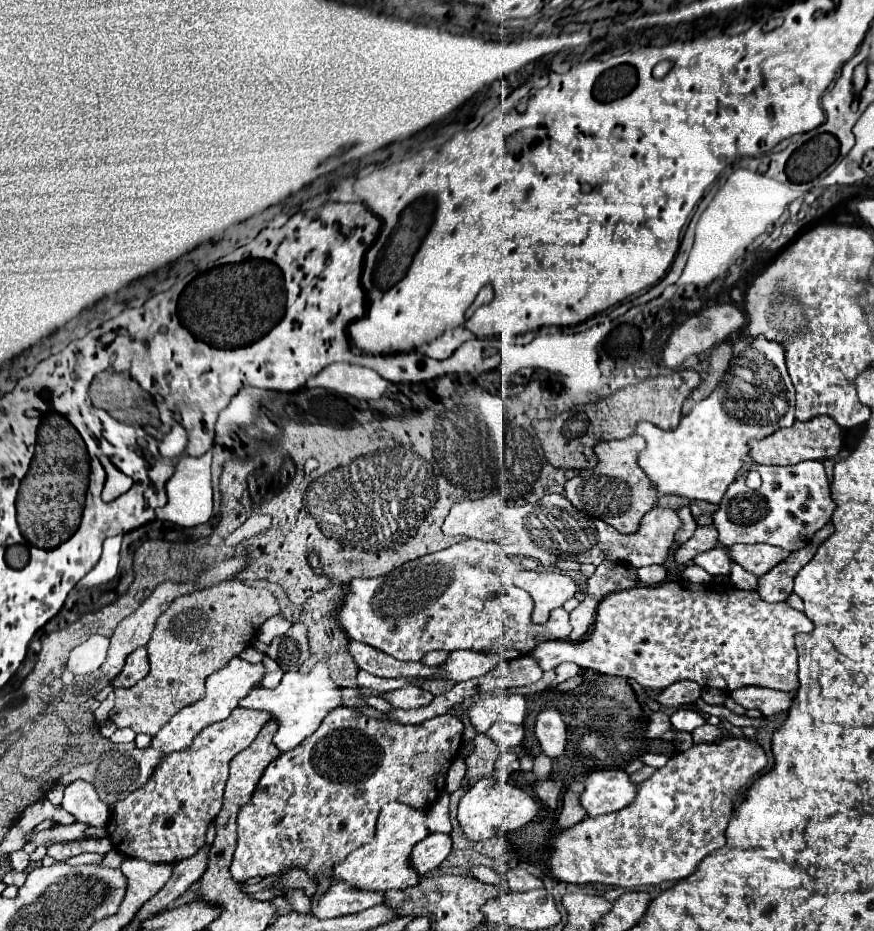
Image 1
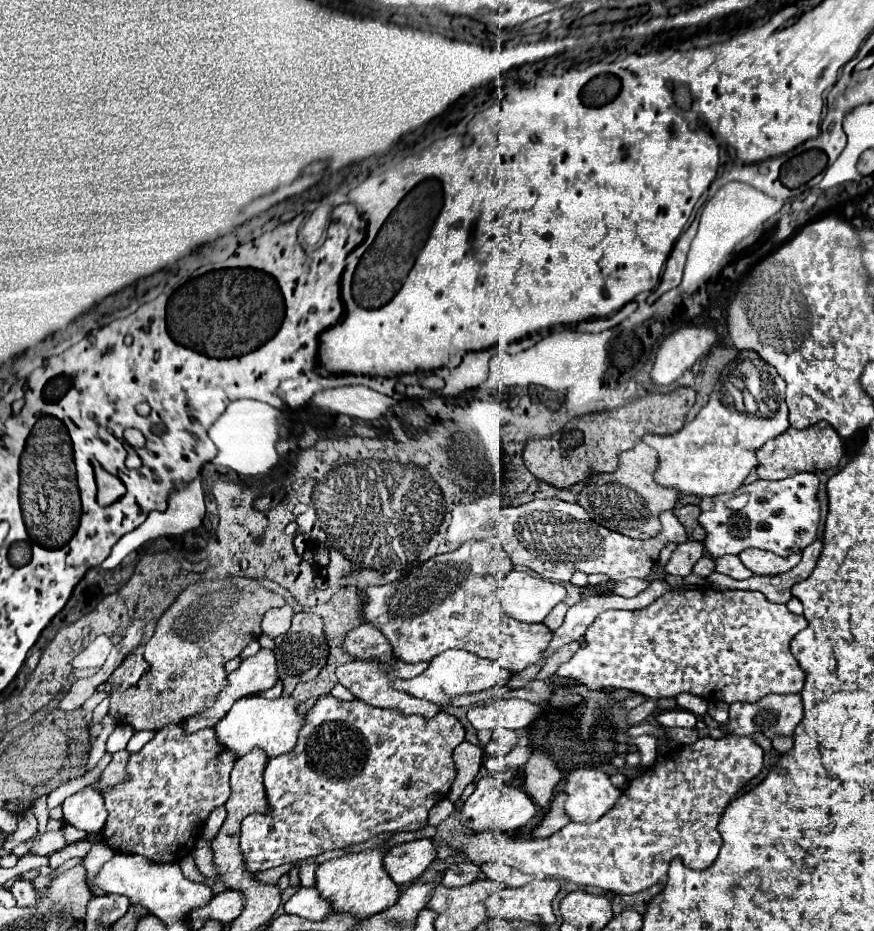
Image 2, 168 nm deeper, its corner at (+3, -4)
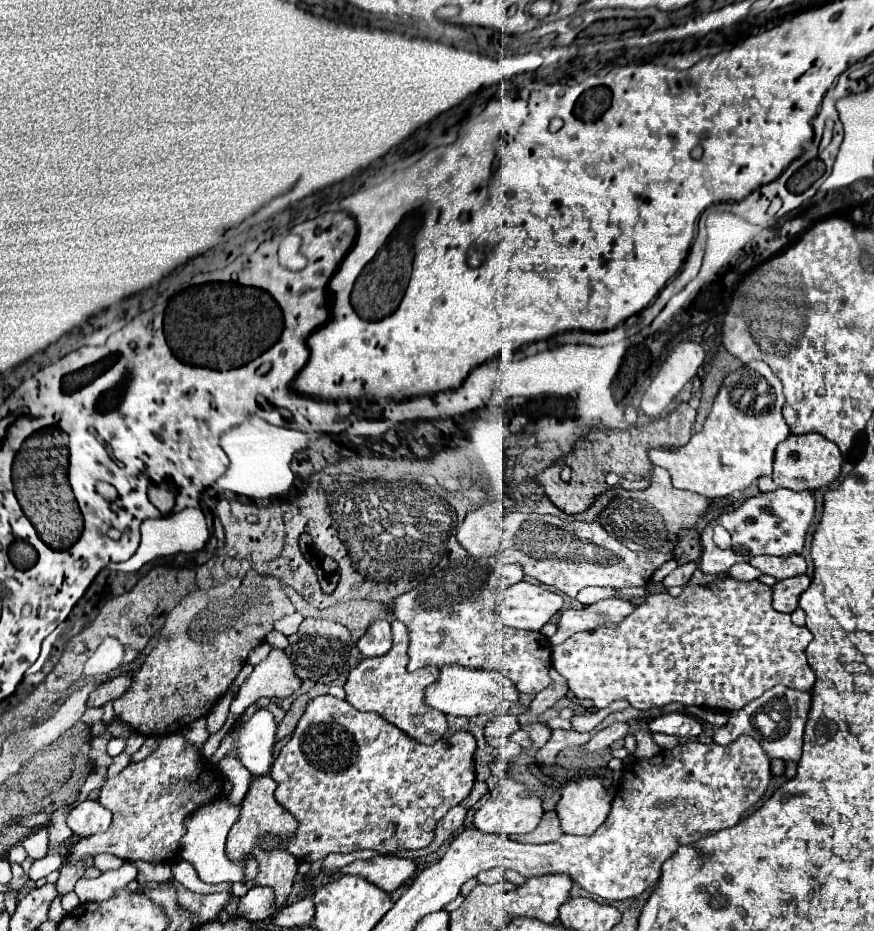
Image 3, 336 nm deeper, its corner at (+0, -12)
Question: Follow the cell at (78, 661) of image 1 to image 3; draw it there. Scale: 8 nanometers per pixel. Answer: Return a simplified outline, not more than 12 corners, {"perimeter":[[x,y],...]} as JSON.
{"perimeter":[[105,637],[85,663],[87,677],[123,665],[123,643]]}

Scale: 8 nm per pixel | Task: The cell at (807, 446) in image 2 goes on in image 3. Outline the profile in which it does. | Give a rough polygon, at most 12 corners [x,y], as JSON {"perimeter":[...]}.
{"perimeter":[[819,433],[789,435],[761,493],[815,491],[833,483],[843,457]]}

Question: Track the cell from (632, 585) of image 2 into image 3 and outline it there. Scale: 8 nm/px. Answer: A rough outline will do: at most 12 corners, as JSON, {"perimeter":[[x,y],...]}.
{"perimeter":[[603,599],[567,609],[549,639],[559,645],[575,633],[619,625],[633,611],[625,599]]}

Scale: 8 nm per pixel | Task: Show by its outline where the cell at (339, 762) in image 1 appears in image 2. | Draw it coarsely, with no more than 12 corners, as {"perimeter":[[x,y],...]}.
{"perimeter":[[320,697],[242,821],[260,873],[426,827],[462,723]]}

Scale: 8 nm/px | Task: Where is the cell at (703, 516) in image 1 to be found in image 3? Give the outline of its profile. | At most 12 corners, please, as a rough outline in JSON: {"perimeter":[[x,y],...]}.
{"perimeter":[[683,531],[673,549],[679,565],[701,557],[699,533]]}

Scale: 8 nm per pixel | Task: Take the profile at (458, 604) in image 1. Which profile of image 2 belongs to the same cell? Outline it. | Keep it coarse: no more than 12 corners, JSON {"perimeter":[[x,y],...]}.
{"perimeter":[[462,543],[388,585],[362,613],[404,663],[446,649],[510,673],[554,631],[504,615],[512,571]]}

